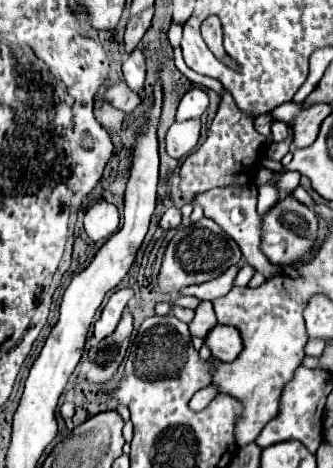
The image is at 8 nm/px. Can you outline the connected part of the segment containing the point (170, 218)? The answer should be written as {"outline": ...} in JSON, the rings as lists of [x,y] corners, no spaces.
{"outline":[[[175,207],[167,209],[167,211],[163,213],[161,221],[159,221],[161,229],[175,229],[175,227],[179,227],[179,223],[181,223],[181,211],[175,209]]]}

